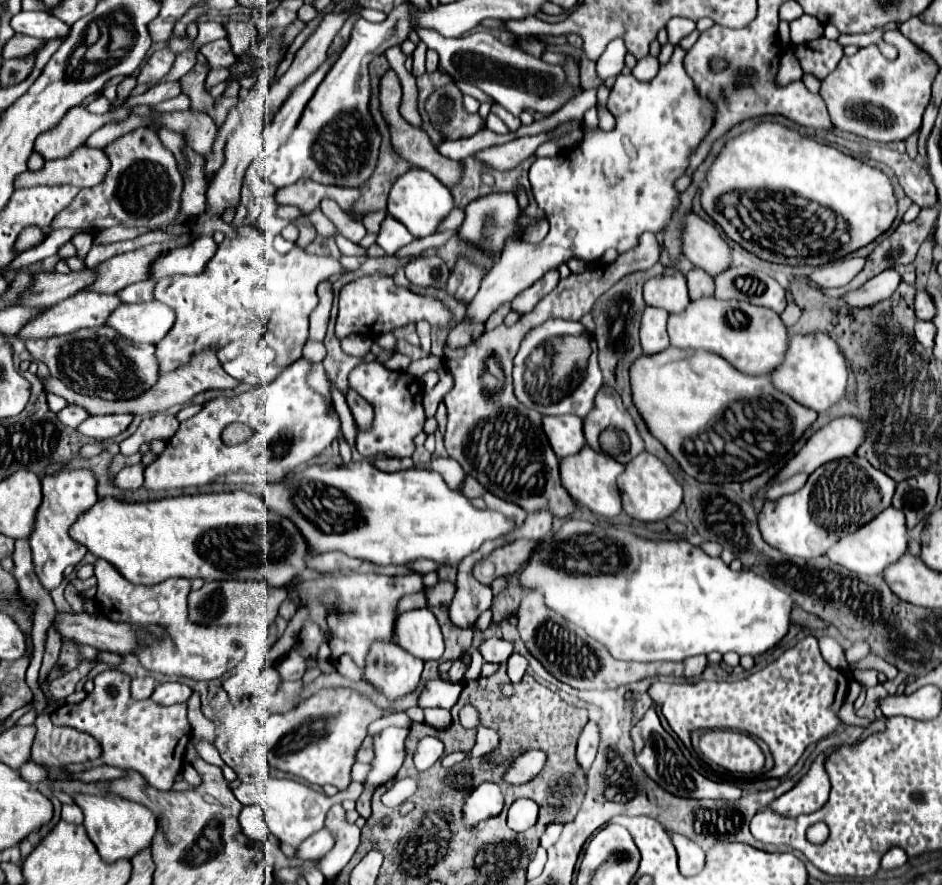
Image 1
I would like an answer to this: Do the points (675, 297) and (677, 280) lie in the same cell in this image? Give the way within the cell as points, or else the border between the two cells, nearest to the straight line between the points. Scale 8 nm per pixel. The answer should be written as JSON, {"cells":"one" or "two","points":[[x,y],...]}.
{"cells":"one","points":[[678,289]]}

